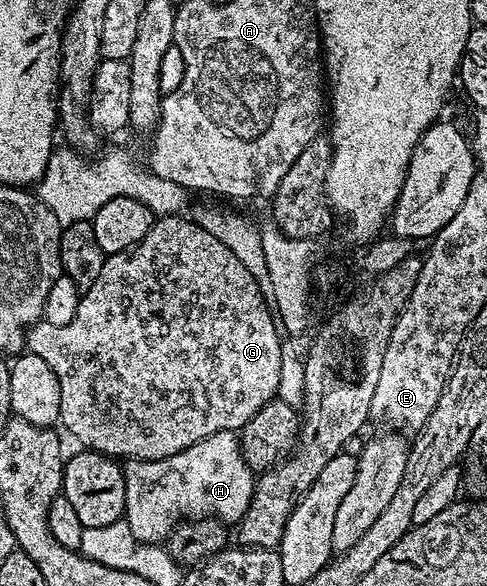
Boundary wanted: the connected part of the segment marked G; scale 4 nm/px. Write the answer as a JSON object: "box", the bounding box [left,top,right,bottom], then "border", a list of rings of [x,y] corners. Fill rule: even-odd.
{"box":[26,214,282,460],"border":[[[179,214],[155,219],[148,234],[144,234],[136,246],[106,256],[96,282],[81,293],[72,322],[64,326],[52,326],[45,322],[35,324],[29,329],[26,348],[52,366],[52,374],[56,374],[56,382],[60,382],[58,418],[61,427],[66,427],[82,443],[83,449],[113,458],[167,460],[172,458],[172,454],[180,454],[180,450],[188,450],[188,446],[196,446],[196,442],[217,432],[237,433],[261,407],[279,395],[278,387],[282,384],[282,340],[278,332],[280,328],[275,313],[244,262],[240,262],[240,258],[236,258],[236,254],[232,254],[232,250],[228,250],[220,238],[208,234],[208,230],[195,224],[193,219]]]}

